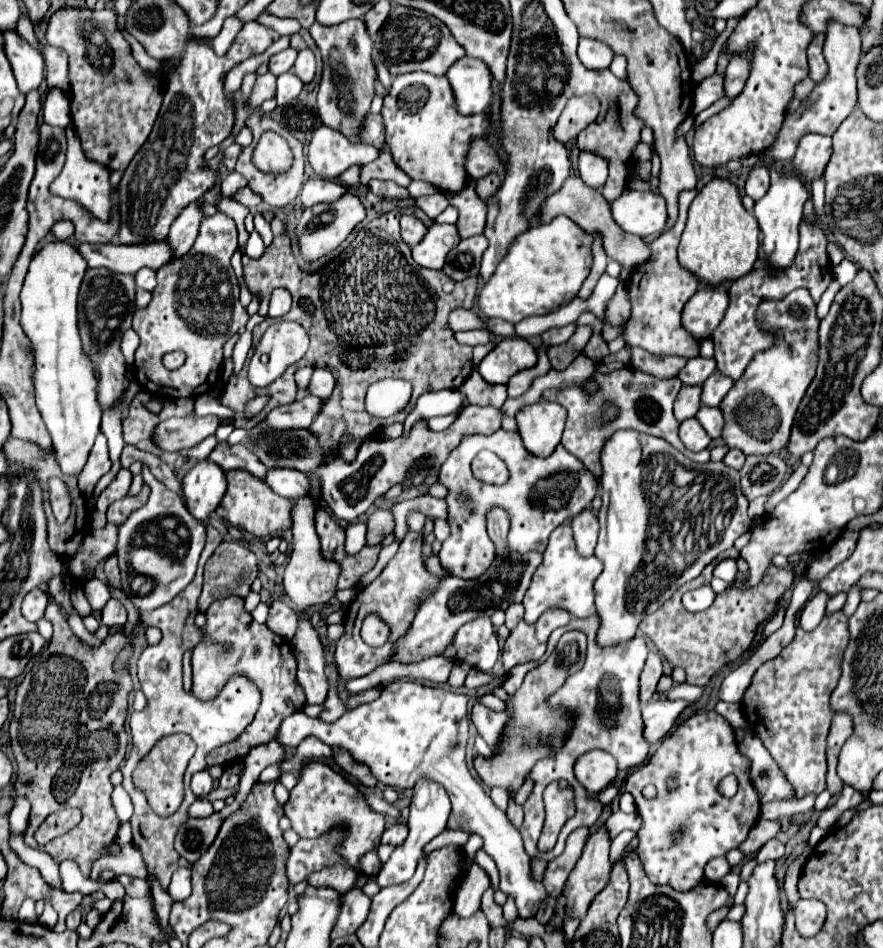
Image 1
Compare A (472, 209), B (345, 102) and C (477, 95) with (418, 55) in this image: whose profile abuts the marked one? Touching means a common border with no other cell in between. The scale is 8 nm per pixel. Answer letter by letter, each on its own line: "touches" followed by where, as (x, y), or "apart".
A: apart
B: touches (374, 48)
C: touches (454, 62)

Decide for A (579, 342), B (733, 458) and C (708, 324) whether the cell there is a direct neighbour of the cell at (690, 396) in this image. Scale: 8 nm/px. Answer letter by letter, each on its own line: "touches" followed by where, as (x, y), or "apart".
A: apart
B: apart
C: apart

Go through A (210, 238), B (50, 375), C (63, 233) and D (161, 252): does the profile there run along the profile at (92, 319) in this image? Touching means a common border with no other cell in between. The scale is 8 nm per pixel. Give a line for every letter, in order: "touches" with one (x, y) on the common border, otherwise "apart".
A: touches (132, 317)
B: touches (82, 342)
C: apart
D: touches (110, 270)

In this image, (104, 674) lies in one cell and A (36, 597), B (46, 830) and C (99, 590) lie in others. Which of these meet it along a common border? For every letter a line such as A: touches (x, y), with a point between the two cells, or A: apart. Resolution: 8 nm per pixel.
A: touches (45, 608)
B: touches (54, 812)
C: apart

